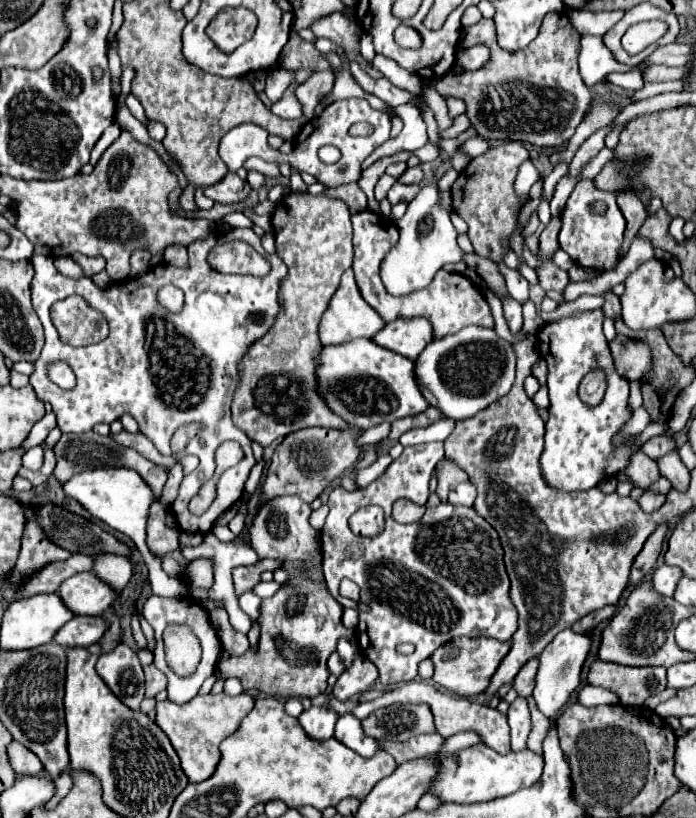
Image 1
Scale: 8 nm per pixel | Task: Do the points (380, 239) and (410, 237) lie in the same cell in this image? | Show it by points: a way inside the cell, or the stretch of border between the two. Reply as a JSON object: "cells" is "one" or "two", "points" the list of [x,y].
{"cells":"two","points":[[396,223],[400,234],[398,242],[384,257],[380,269],[381,280],[385,288],[391,293]]}

